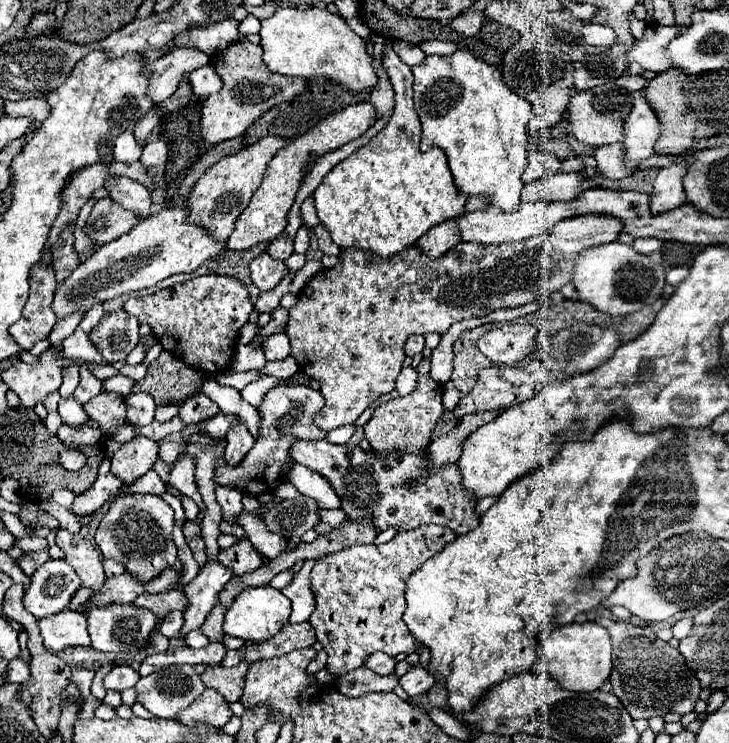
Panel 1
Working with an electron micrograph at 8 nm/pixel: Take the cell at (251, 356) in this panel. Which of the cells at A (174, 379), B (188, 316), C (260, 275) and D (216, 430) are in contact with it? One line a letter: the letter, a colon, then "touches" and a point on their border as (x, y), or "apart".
A: apart
B: touches (233, 357)
C: apart
D: apart

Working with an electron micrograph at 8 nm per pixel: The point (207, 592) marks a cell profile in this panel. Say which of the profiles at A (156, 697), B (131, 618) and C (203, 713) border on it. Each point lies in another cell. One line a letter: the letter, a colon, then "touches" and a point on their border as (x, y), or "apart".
A: apart
B: apart
C: apart

